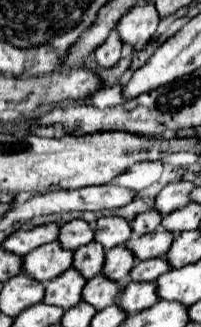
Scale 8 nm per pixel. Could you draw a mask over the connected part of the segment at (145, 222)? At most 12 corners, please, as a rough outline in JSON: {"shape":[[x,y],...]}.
{"shape":[[157,210],[133,218],[131,230],[143,236],[157,230],[163,216]]}

